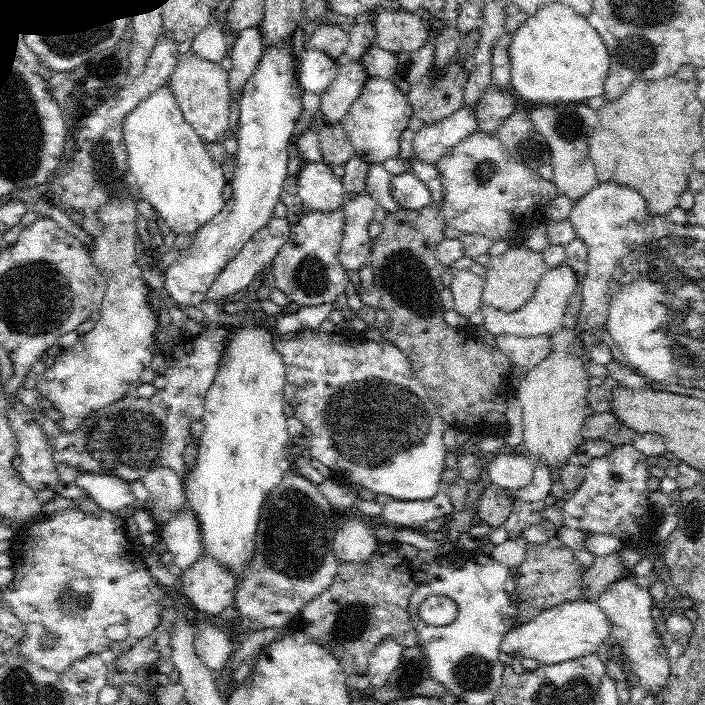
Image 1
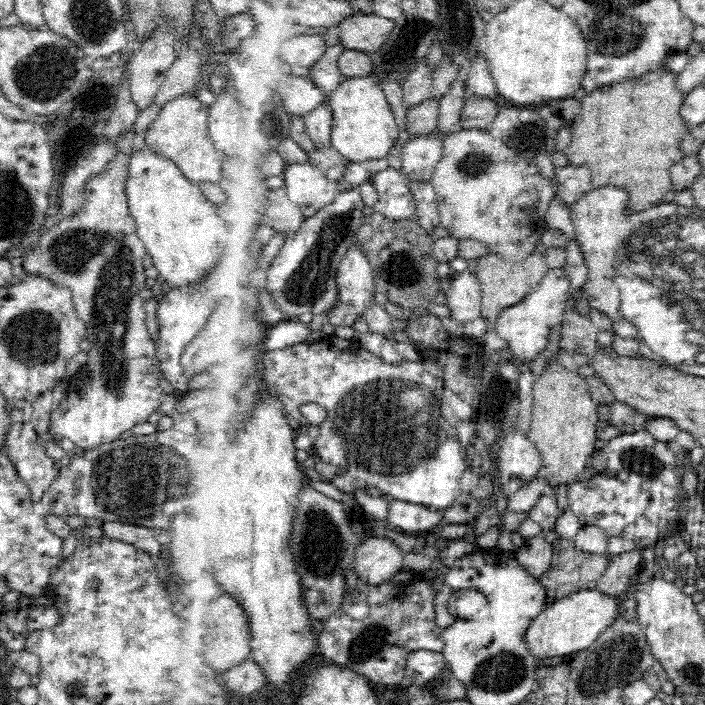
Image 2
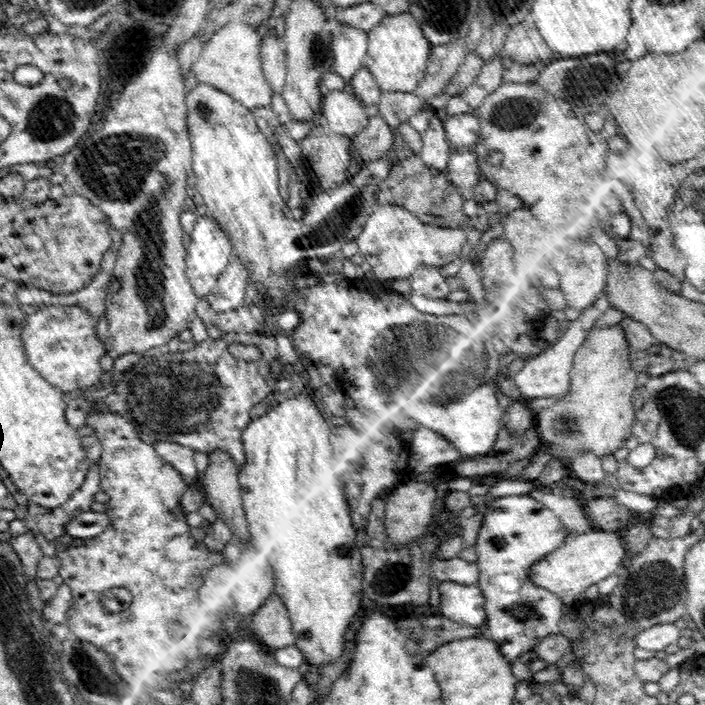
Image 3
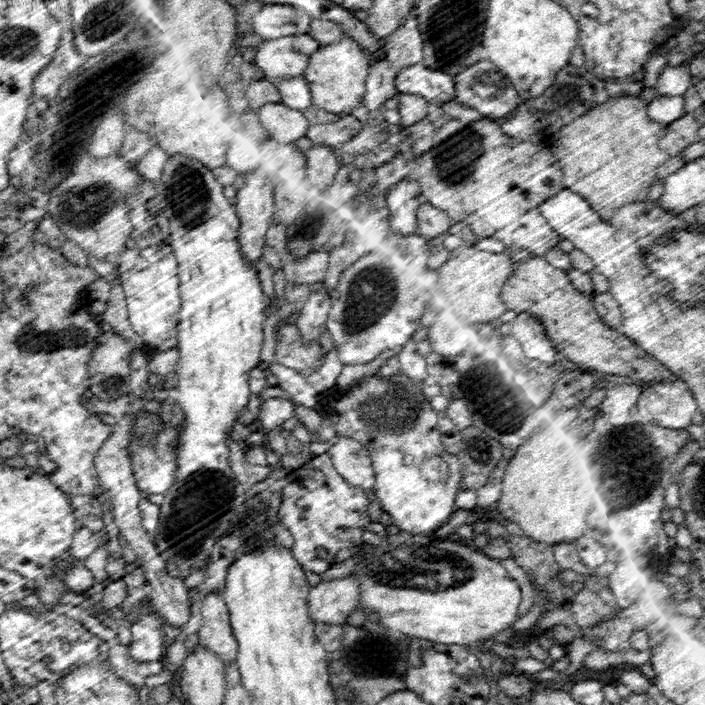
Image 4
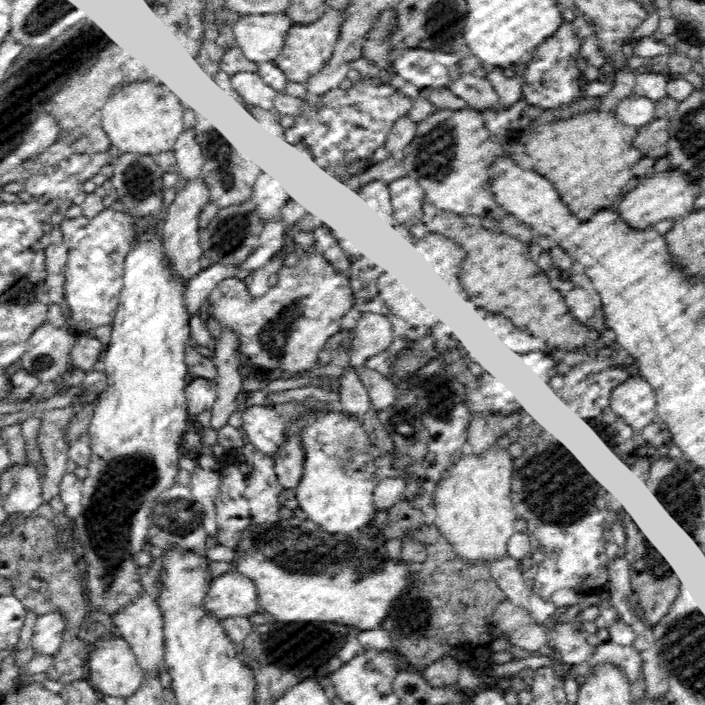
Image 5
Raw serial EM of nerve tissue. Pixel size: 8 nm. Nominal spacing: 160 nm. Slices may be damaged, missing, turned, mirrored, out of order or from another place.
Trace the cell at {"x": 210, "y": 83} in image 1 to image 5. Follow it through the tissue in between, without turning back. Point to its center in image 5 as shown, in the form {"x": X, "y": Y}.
{"x": 141, "y": 118}

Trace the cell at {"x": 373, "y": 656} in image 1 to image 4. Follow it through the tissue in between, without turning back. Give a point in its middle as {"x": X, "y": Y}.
{"x": 450, "y": 679}

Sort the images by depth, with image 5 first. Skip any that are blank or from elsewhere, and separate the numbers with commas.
5, 4, 3, 2, 1

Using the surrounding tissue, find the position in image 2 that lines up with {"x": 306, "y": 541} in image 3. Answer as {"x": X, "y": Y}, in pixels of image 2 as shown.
{"x": 273, "y": 620}

